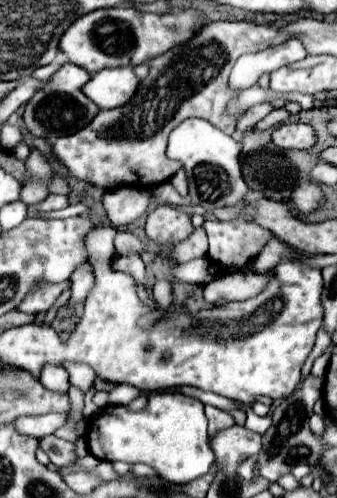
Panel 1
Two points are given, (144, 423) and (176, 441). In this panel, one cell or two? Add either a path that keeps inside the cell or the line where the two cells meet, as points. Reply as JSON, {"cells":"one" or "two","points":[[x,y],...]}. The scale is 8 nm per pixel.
{"cells":"one","points":[[171,429]]}

